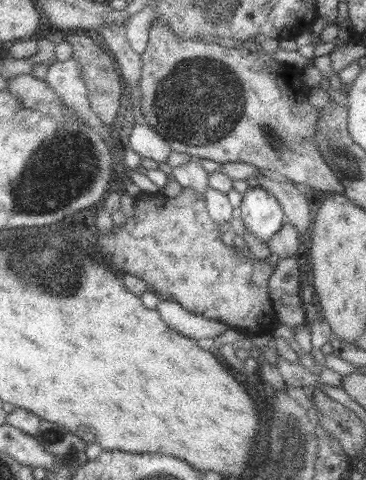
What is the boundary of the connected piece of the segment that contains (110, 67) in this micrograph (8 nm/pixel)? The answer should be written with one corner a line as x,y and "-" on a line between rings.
69,31
69,42
73,49
73,59
82,65
83,79
88,87
88,99
93,113
102,121
102,125
109,126
117,117
117,111
121,107
121,96
123,96
124,80
118,71
118,64
111,55
102,50
89,36
82,31

